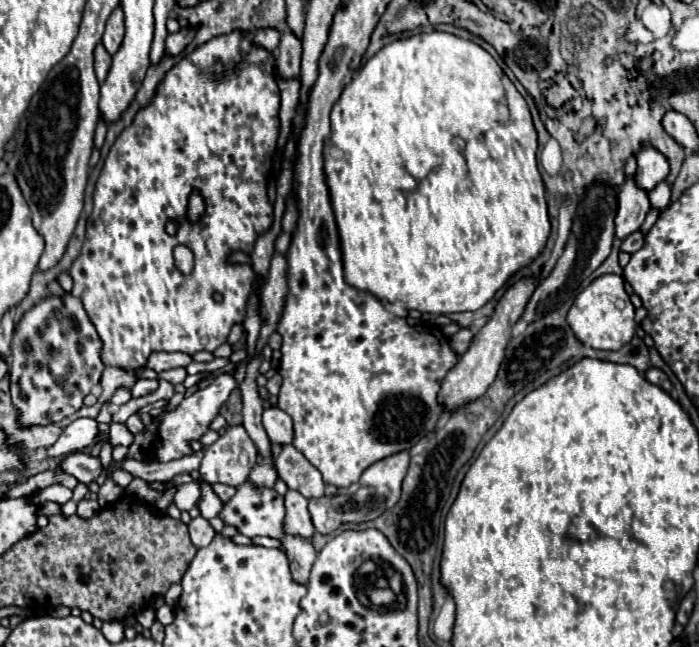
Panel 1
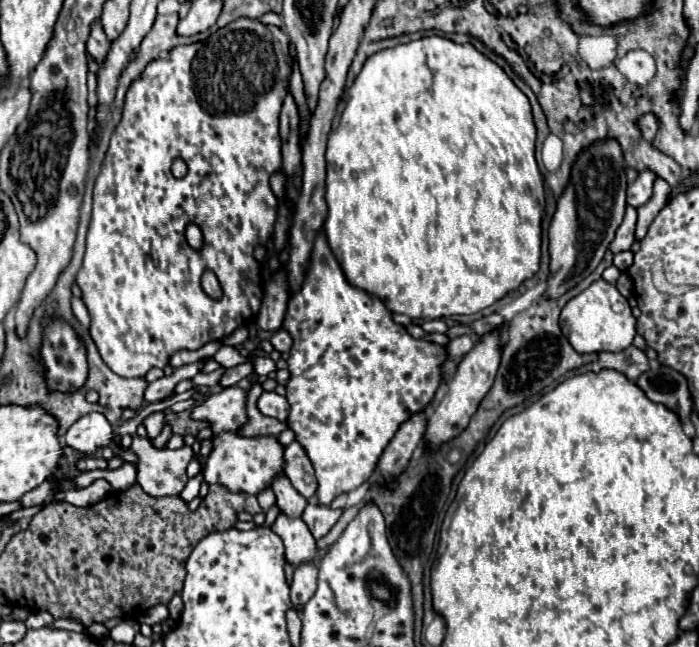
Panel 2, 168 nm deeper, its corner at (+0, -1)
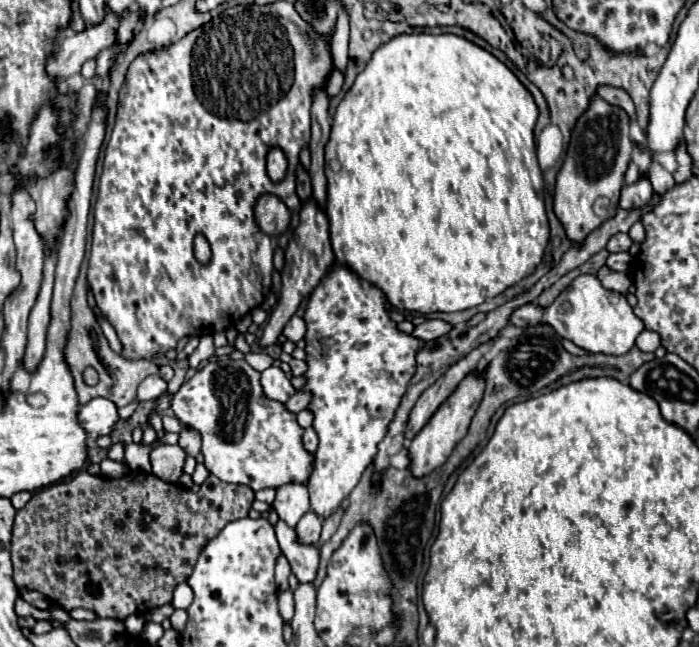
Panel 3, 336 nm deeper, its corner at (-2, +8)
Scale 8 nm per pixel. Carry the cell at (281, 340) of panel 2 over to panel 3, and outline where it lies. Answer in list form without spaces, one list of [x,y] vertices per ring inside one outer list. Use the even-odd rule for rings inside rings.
[[[292,316],[290,322],[284,326],[284,332],[282,332],[288,340],[292,342],[298,342],[304,338],[306,334],[306,322],[302,320],[302,316]]]

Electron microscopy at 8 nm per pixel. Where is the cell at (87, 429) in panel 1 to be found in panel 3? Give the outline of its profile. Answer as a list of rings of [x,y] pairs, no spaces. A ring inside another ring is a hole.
[[[94,398],[80,408],[78,420],[88,432],[88,438],[98,438],[112,432],[114,424],[118,422],[118,408],[112,400]]]

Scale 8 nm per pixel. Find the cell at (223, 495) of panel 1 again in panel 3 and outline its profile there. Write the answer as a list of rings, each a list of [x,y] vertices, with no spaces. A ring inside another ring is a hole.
[[[86,470],[78,472],[70,482],[62,482],[62,484],[54,484],[50,488],[44,488],[40,492],[32,494],[32,500],[16,512],[16,520],[14,520],[14,530],[12,530],[12,564],[14,564],[14,582],[16,586],[26,586],[30,590],[38,590],[42,592],[52,604],[64,608],[64,610],[74,610],[74,608],[86,608],[92,610],[96,616],[100,618],[114,618],[114,620],[126,620],[130,614],[148,614],[152,608],[164,606],[172,602],[172,592],[174,588],[188,580],[196,560],[198,560],[198,552],[202,552],[202,548],[208,544],[208,540],[212,540],[214,536],[218,536],[218,532],[234,520],[240,520],[242,516],[248,516],[250,508],[254,502],[254,492],[246,486],[238,486],[238,484],[226,484],[222,480],[218,480],[216,476],[208,476],[206,482],[200,486],[198,492],[186,490],[180,484],[168,484],[164,480],[158,480],[154,474],[138,474],[138,472],[130,472],[118,480],[106,480],[104,476],[92,476]]]

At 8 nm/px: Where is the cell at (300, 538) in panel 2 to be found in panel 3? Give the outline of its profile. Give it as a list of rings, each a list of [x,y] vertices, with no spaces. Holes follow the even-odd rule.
[[[286,522],[276,524],[276,538],[280,544],[280,550],[286,554],[292,574],[298,578],[300,584],[314,582],[318,572],[318,548],[316,546],[302,546],[296,540],[296,532],[286,526]]]

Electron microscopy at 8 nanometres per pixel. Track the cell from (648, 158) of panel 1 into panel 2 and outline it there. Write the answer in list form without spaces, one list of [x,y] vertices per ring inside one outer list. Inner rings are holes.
[[[644,169],[638,173],[636,181],[628,187],[628,199],[626,203],[632,207],[640,207],[644,205],[650,197],[652,197],[652,185],[656,181],[656,173],[652,173],[650,169]]]

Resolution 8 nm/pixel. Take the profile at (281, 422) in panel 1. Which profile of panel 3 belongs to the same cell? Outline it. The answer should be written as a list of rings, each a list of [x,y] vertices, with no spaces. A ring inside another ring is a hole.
[[[270,366],[262,372],[262,388],[268,398],[278,402],[286,402],[296,392],[280,366]]]

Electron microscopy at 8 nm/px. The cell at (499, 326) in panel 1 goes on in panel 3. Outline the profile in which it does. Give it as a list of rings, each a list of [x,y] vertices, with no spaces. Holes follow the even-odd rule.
[[[474,372],[468,374],[460,382],[460,386],[454,390],[454,394],[436,410],[436,414],[430,418],[430,422],[414,436],[414,440],[410,442],[410,448],[408,448],[410,472],[414,478],[422,478],[422,476],[430,474],[432,470],[440,468],[448,460],[448,456],[452,454],[458,440],[462,440],[462,436],[466,436],[470,420],[472,420],[472,416],[482,400],[482,394],[484,394],[482,376],[476,376]]]

